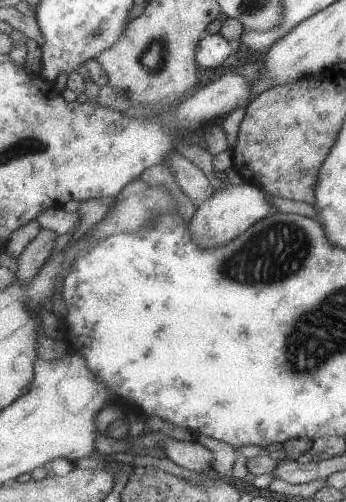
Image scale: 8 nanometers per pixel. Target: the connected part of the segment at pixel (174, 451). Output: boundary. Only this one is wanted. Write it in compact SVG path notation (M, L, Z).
M168 440L161 445L166 450L168 458L175 461L177 465L184 469L203 473L213 473L213 459L215 453L212 449L203 447L197 442L181 442L178 440Z

